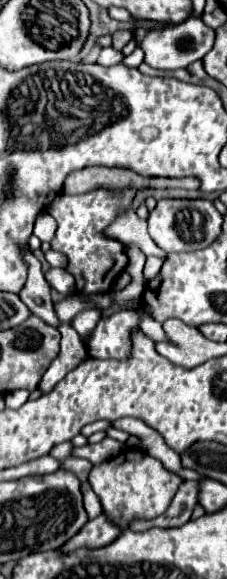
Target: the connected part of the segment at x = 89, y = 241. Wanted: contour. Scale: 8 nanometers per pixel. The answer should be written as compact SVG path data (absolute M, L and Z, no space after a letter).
M92 190L80 196L60 194L50 204L48 214L58 222L56 236L50 244L52 244L52 250L58 250L68 256L66 270L76 278L76 292L84 296L96 294L96 292L108 292L112 286L112 280L126 268L128 264L126 246L118 240L106 238L102 230L116 216L120 216L124 206L132 204L132 198L134 198L134 190L120 190L120 192Z

